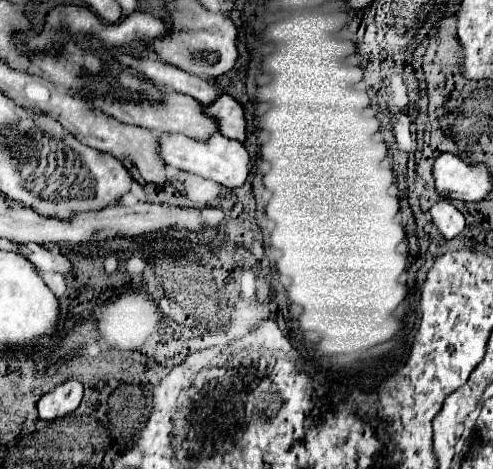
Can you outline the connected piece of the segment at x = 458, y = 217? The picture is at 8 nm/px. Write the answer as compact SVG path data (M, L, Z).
M446 199L434 203L430 209L428 209L430 217L432 217L432 223L440 229L442 237L444 239L454 239L456 235L462 233L464 229L464 215Z

